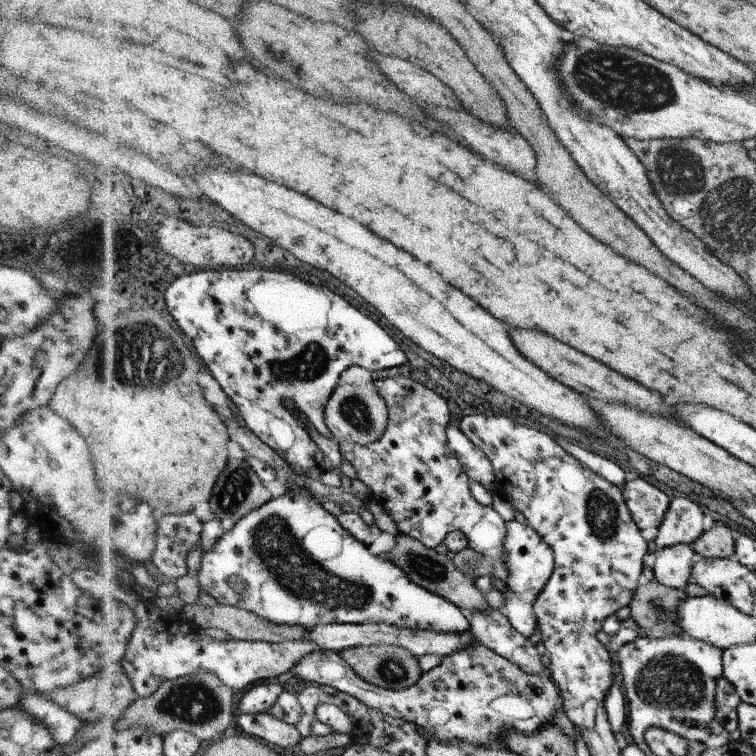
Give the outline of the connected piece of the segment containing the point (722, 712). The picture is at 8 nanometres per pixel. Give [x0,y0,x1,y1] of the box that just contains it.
[715,676,741,733]

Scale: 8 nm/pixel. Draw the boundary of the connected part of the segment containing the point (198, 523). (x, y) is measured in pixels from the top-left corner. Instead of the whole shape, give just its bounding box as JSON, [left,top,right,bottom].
[154,512,204,581]

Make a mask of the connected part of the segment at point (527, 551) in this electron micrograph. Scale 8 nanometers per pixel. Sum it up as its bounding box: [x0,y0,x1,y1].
[503,521,555,638]

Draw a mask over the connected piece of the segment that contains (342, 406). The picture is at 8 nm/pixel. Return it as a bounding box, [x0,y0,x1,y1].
[326,381,390,445]

